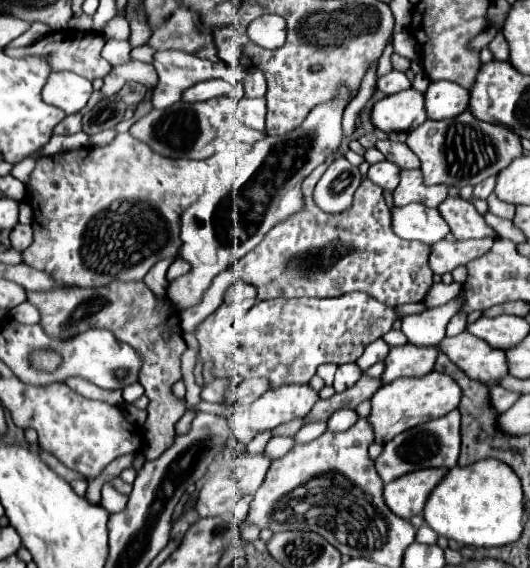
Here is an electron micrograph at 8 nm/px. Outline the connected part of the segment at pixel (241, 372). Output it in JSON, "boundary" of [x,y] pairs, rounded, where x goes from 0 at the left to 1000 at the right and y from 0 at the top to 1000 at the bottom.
{"boundary":[[[655,516],[651,523],[632,526],[504,526],[485,530],[458,558],[425,558],[421,544],[398,551],[368,583],[379,618],[387,618],[402,639],[402,664],[406,667],[485,667],[496,664],[508,671],[508,678],[530,681],[545,674],[583,674],[583,667],[594,660],[594,650],[606,639],[670,639],[685,614],[708,600],[708,593],[723,593],[730,583],[738,583],[742,565],[749,562],[745,548],[719,537],[715,530],[704,530],[692,516]]]}

